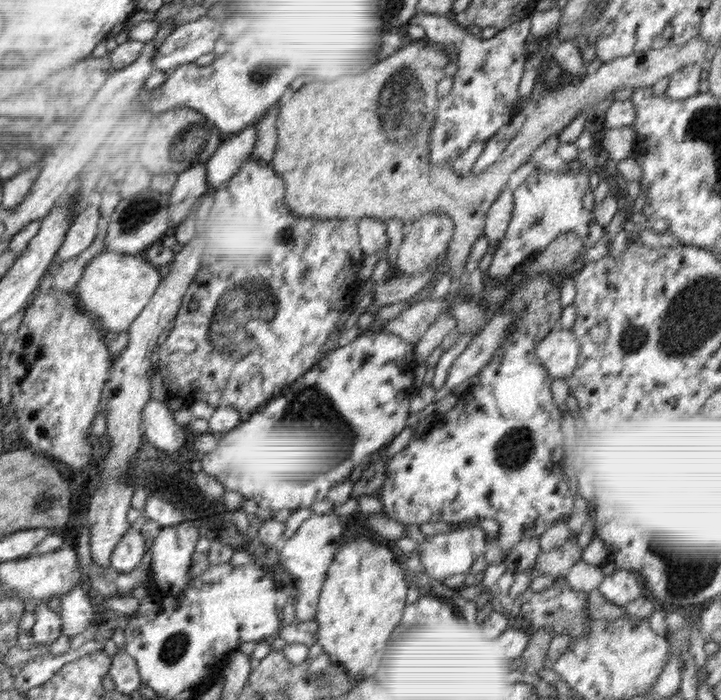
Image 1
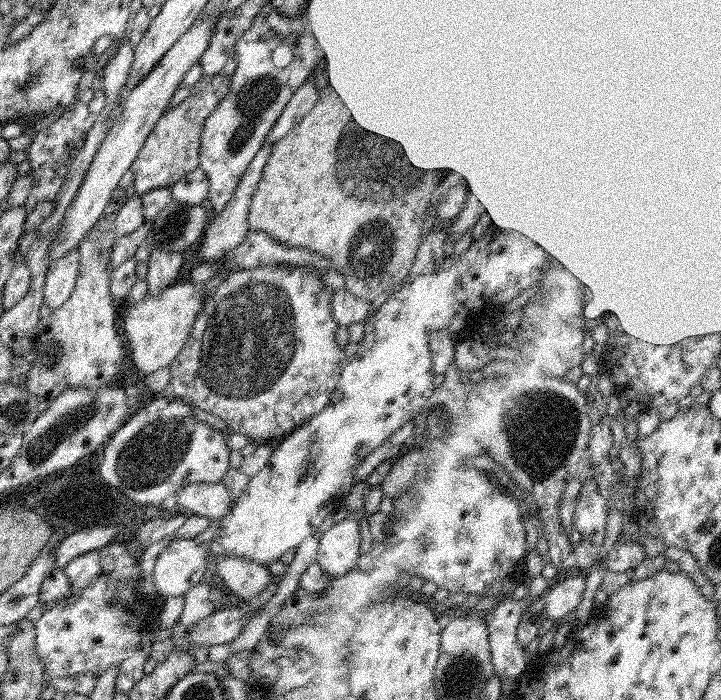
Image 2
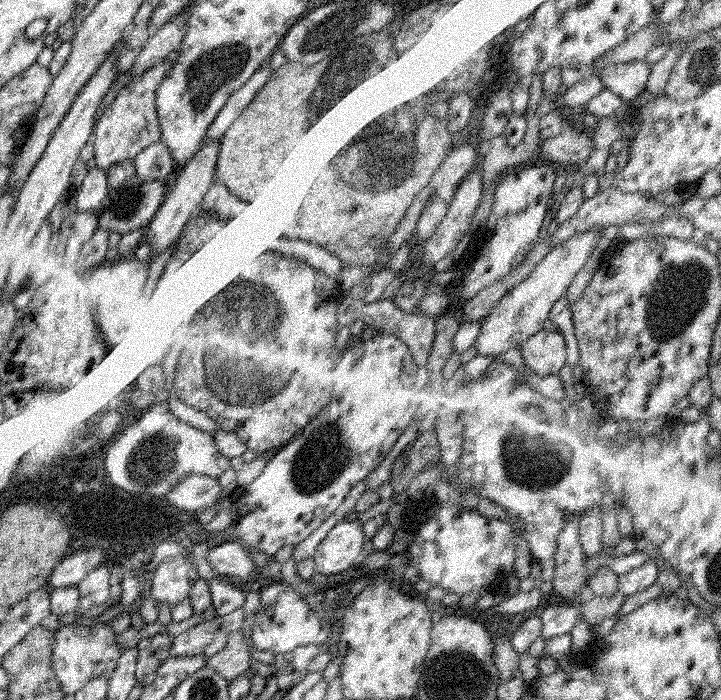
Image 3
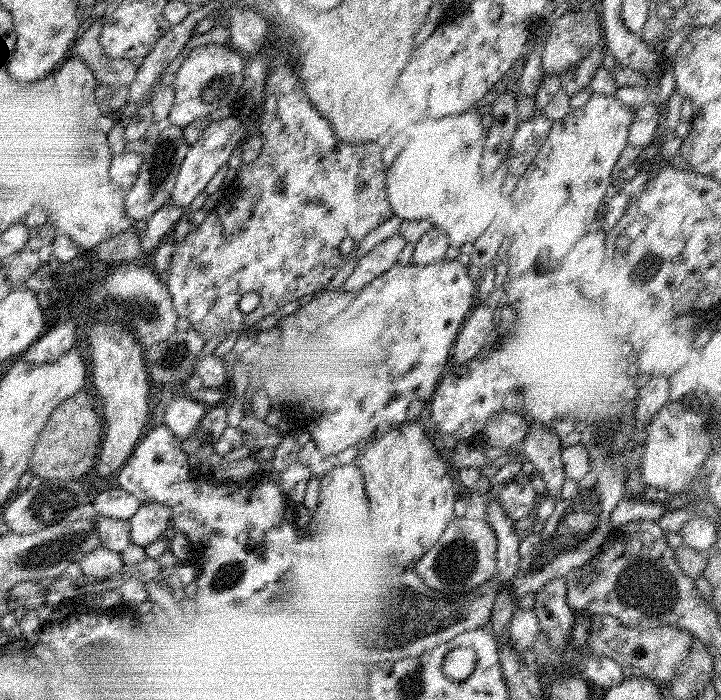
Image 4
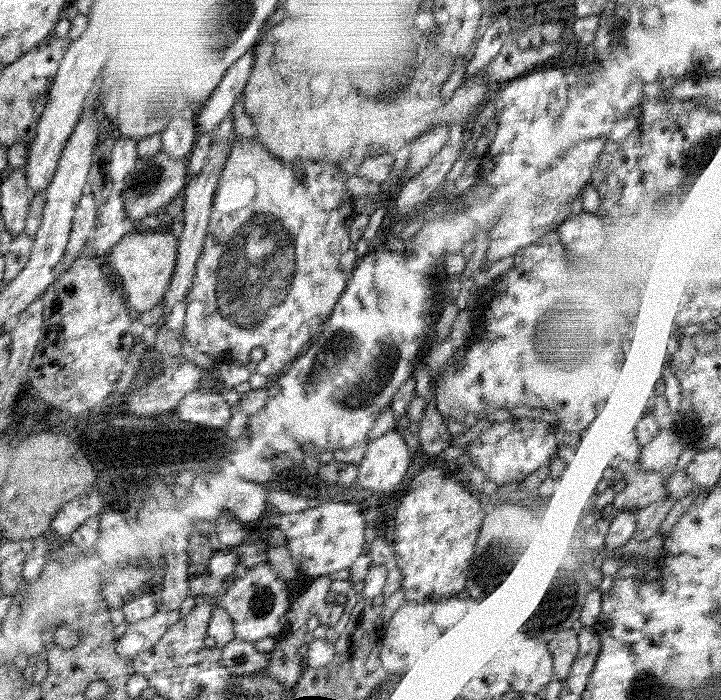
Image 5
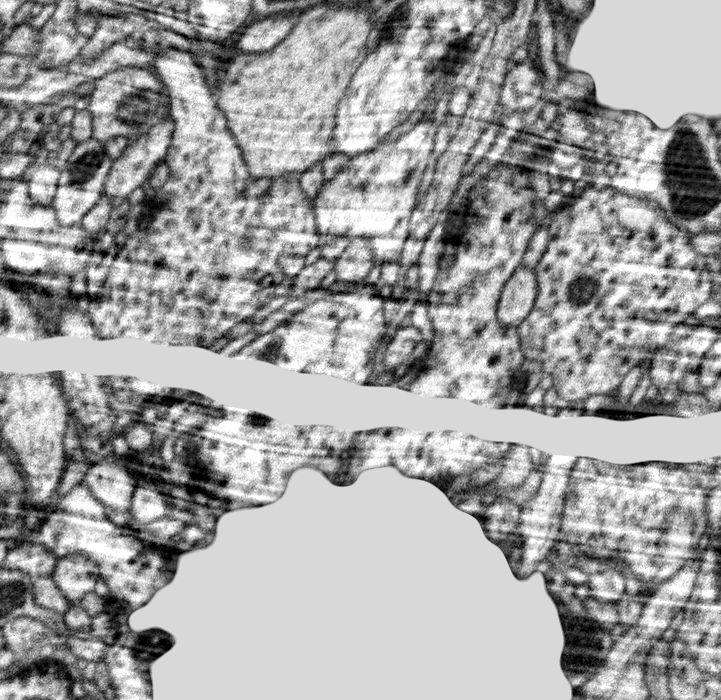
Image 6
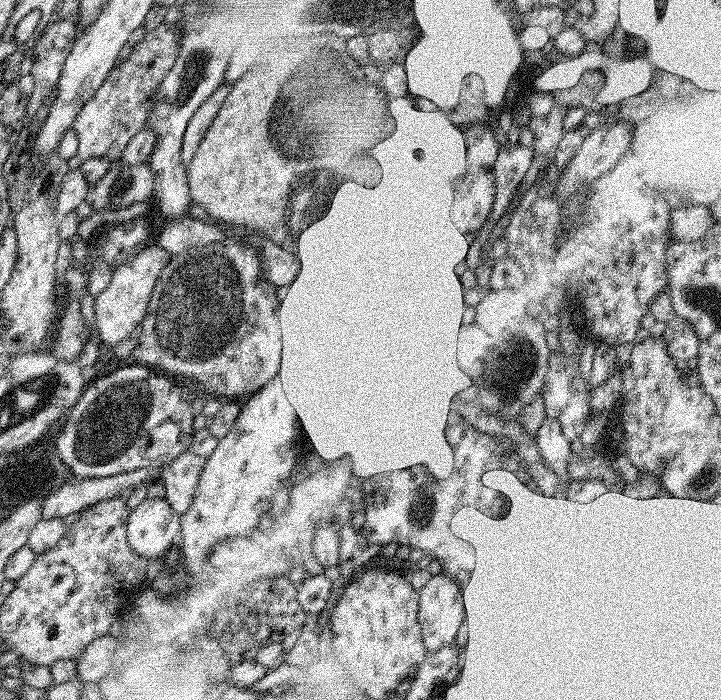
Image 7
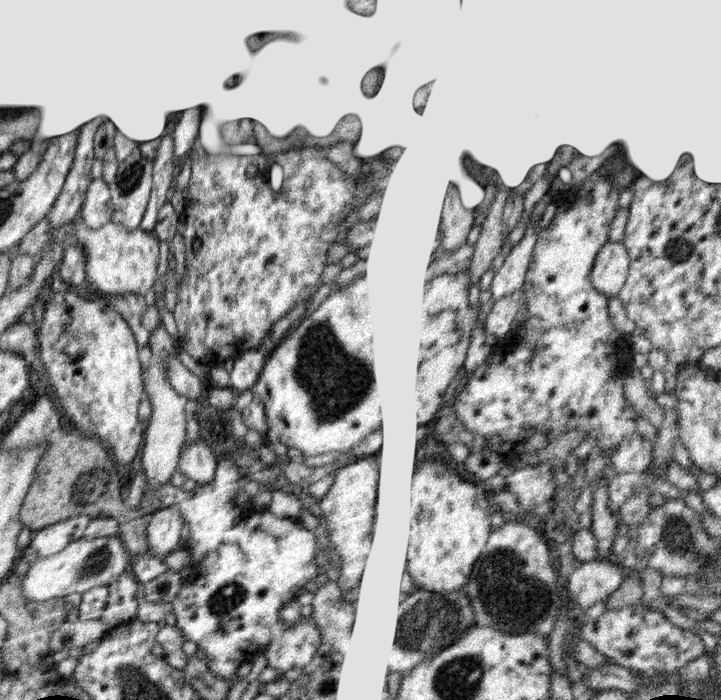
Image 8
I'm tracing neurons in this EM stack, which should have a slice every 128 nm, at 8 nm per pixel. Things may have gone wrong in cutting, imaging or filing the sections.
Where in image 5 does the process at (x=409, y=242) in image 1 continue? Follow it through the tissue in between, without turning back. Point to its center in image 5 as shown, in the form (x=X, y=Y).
(x=428, y=145)

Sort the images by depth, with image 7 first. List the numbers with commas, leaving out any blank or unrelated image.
7, 2, 3, 5, 1, 8, 6, 4

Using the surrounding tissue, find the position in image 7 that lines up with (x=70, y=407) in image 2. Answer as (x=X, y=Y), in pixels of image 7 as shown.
(x=25, y=381)

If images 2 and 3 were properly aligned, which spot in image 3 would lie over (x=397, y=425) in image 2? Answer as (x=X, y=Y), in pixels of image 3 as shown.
(x=398, y=428)

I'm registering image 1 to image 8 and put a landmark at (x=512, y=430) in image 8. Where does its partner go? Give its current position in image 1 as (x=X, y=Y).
(x=443, y=496)

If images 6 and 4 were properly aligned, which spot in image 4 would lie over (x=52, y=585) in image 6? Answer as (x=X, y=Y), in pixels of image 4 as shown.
(x=128, y=526)

